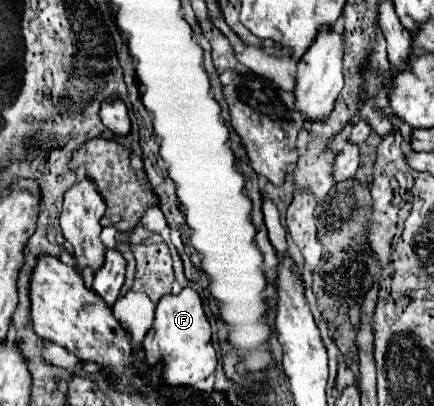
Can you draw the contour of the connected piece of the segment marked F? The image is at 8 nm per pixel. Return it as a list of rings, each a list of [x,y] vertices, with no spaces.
[[[184,287],[178,295],[164,295],[158,301],[156,319],[142,345],[148,367],[160,361],[164,365],[162,379],[172,385],[196,385],[198,381],[208,379],[218,365],[218,353],[212,345],[212,327],[204,313],[202,297],[192,287]]]

